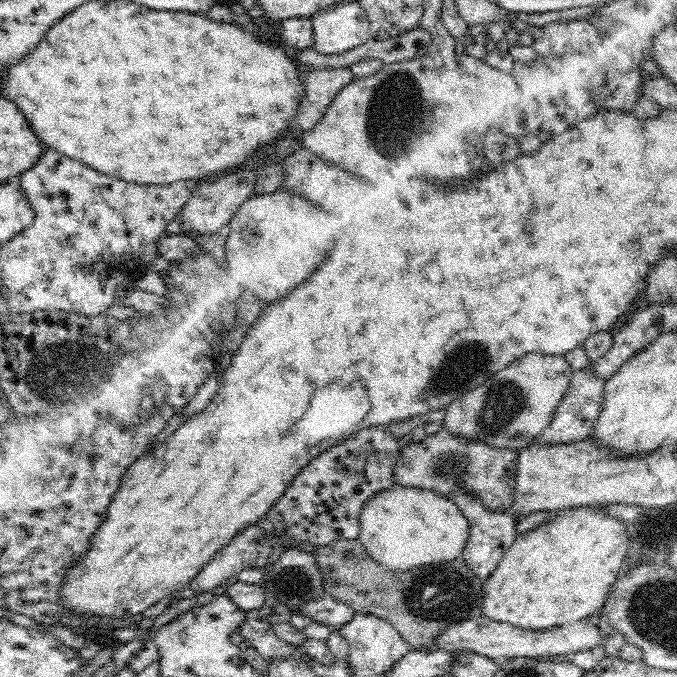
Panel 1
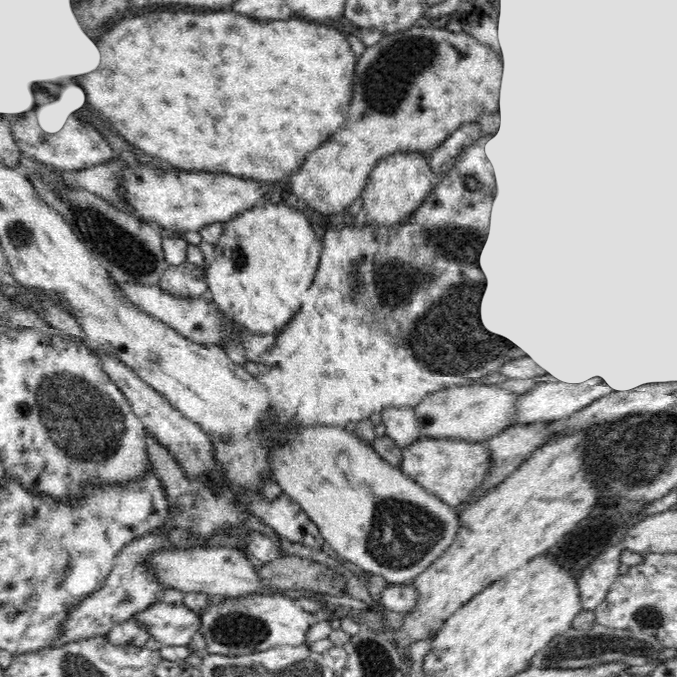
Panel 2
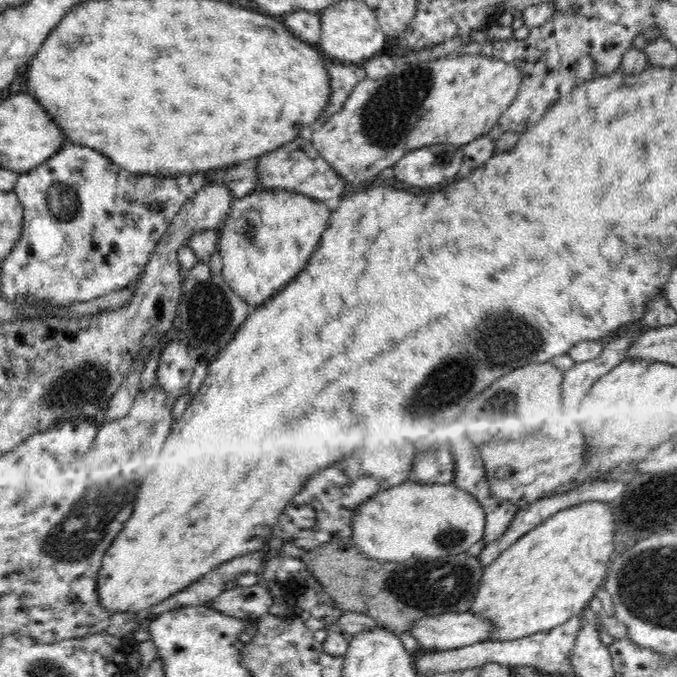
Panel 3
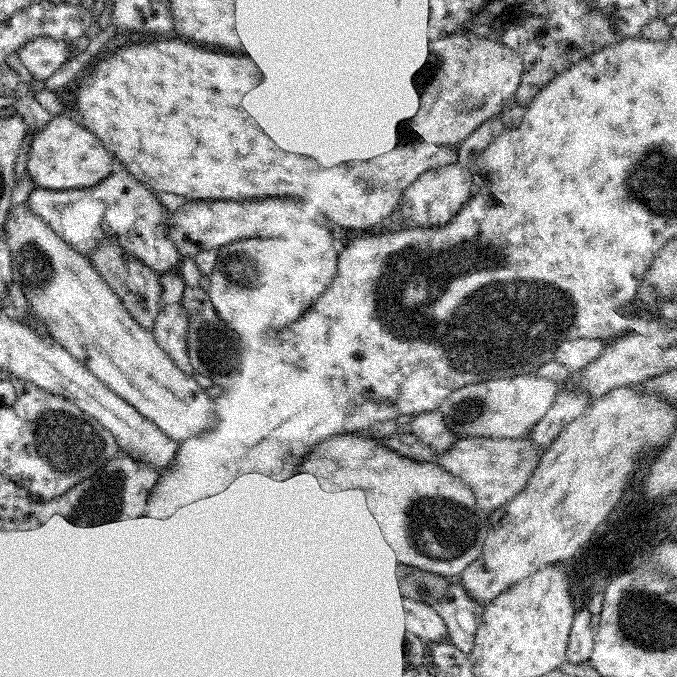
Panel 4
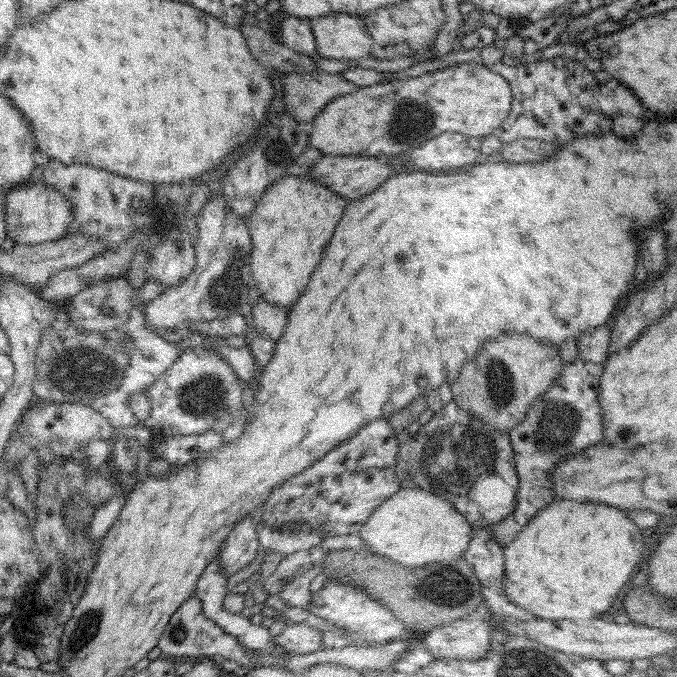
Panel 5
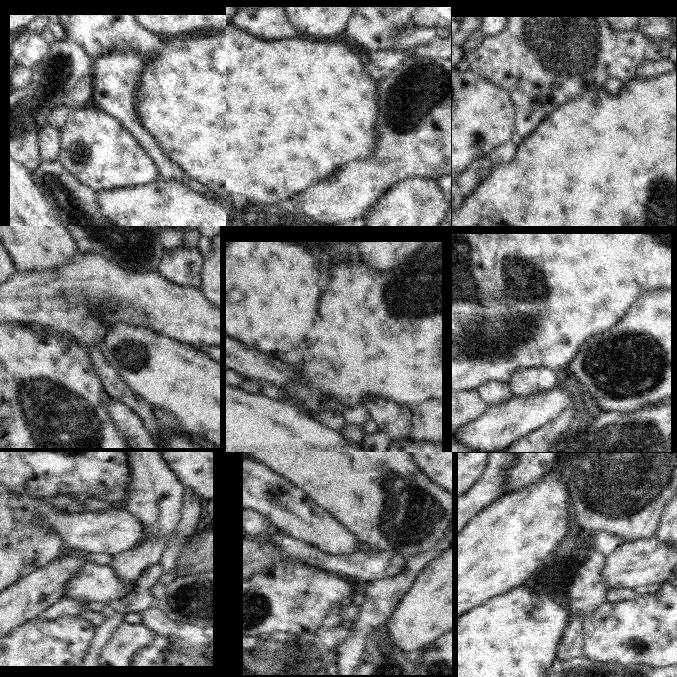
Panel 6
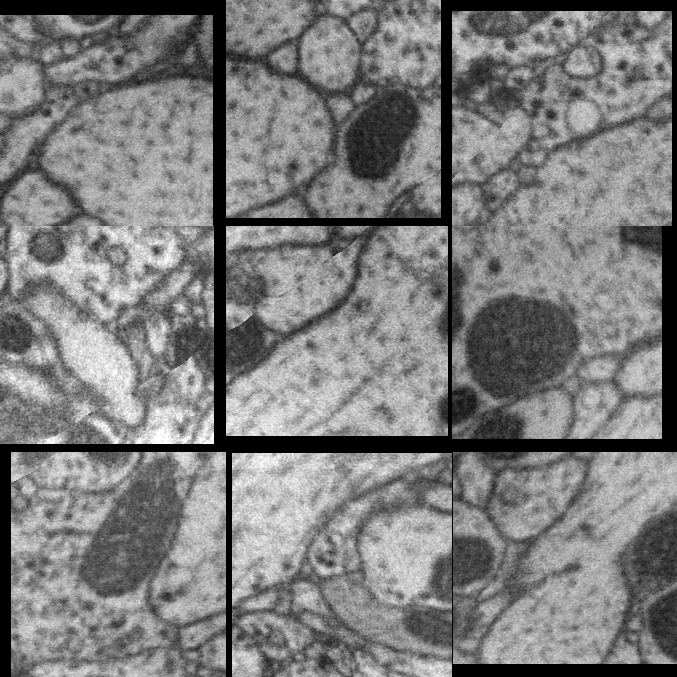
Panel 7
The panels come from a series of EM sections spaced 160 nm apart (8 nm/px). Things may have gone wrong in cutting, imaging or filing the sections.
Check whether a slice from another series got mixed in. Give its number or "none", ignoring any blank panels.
none

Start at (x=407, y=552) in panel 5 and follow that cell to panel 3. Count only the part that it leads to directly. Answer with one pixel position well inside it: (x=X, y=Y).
(x=404, y=523)

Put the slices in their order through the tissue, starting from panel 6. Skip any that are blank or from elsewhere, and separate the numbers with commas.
6, 2, 4, 7, 3, 1, 5

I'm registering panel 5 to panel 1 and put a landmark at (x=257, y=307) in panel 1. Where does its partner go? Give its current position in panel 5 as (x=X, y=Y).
(x=268, y=328)

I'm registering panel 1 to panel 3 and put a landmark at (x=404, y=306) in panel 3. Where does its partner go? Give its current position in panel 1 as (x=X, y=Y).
(x=422, y=309)

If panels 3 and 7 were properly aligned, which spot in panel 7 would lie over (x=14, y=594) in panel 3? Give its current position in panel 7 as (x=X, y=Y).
(x=64, y=624)

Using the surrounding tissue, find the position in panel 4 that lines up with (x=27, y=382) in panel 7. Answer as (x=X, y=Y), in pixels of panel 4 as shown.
(x=30, y=358)

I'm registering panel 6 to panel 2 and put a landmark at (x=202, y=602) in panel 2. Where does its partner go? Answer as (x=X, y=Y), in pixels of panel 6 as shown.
(x=164, y=571)

